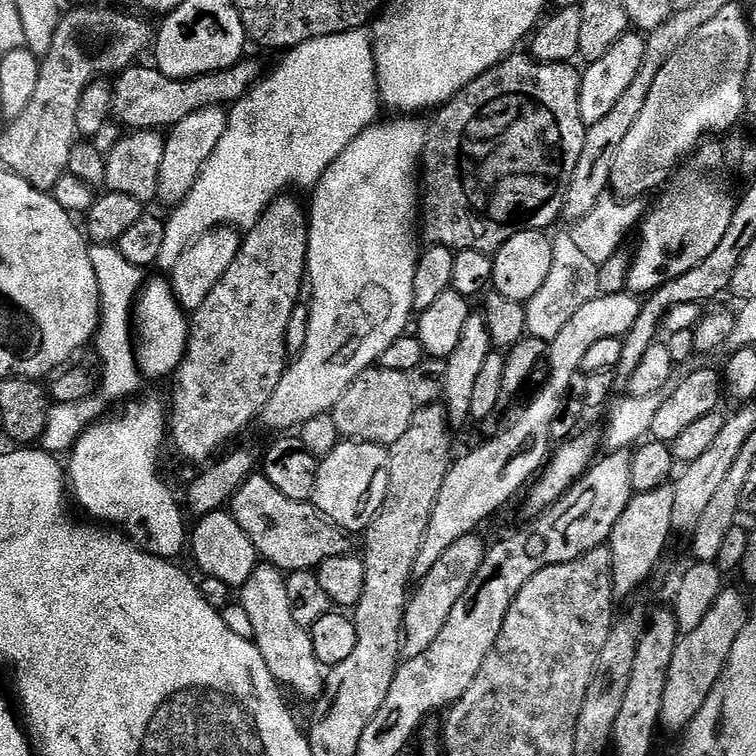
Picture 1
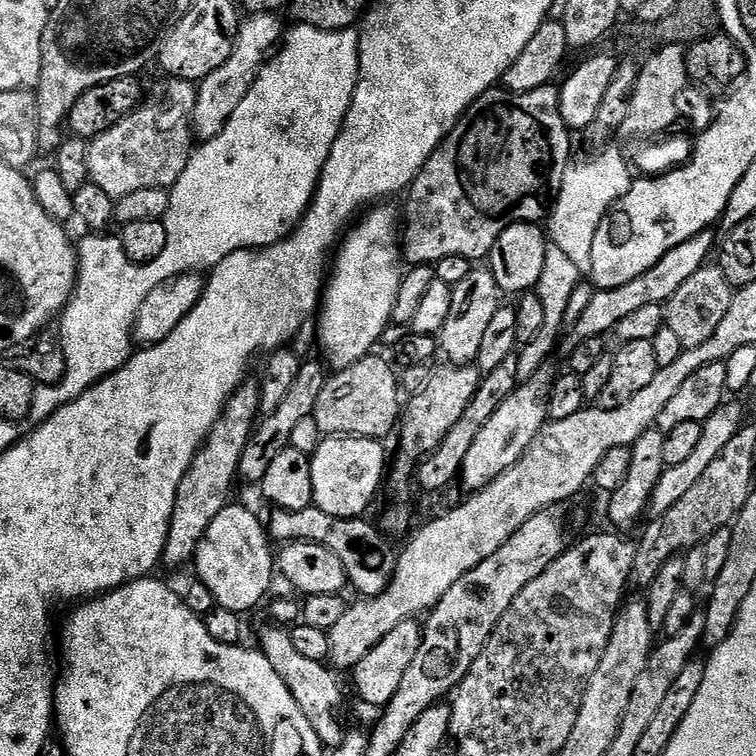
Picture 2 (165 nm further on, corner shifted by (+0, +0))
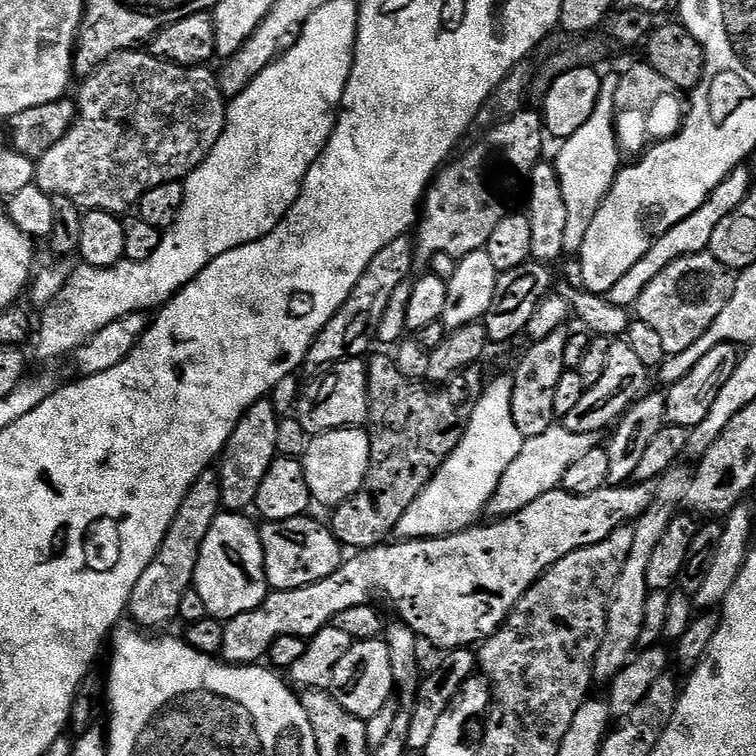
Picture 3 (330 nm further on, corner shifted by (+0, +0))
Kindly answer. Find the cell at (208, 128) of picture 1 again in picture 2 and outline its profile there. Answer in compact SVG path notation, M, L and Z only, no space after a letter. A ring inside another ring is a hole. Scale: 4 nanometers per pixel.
M257 12L249 15L241 23L240 33L234 42L234 50L230 50L230 58L226 58L226 62L222 62L222 66L218 66L214 74L199 81L192 111L192 131L197 141L218 138L226 122L230 122L230 114L234 114L234 109L242 102L242 98L250 94L250 86L254 86L256 75L285 35L286 27L284 28L280 18L275 12Z

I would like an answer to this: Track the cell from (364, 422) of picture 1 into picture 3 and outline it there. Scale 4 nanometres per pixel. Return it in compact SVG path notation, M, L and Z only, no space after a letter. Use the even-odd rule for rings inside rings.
M349 358L331 365L317 380L304 388L294 415L309 437L320 436L335 428L354 428L368 423L368 365L363 359Z

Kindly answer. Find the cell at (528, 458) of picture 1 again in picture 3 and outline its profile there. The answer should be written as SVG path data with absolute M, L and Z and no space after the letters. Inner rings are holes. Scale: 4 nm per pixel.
M748 166L735 168L712 191L710 199L702 206L698 206L698 210L694 210L694 214L690 214L690 218L682 218L682 222L678 222L678 226L666 230L666 234L662 234L658 239L652 241L650 250L646 250L644 257L638 262L634 262L634 266L630 266L630 270L626 270L626 274L622 274L622 278L618 278L616 285L608 291L607 300L614 302L614 306L631 309L638 302L642 290L646 290L646 286L650 286L650 282L654 282L654 278L658 278L658 274L662 274L662 270L666 270L666 266L670 266L670 262L678 262L678 258L683 256L708 251L710 237L714 235L714 226L721 224L722 218L726 218L726 214L730 214L740 205L742 198L746 198L746 194L752 187L754 187L754 180L752 180L752 172Z

